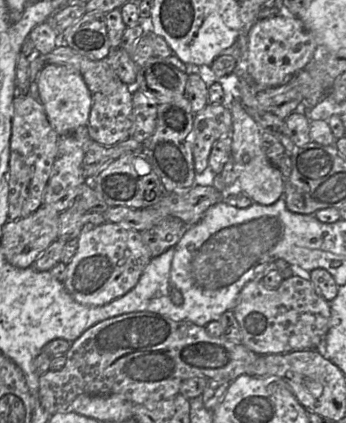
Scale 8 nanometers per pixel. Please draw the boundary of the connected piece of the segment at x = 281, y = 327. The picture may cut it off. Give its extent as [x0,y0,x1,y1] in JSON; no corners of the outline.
[233,276,330,355]

